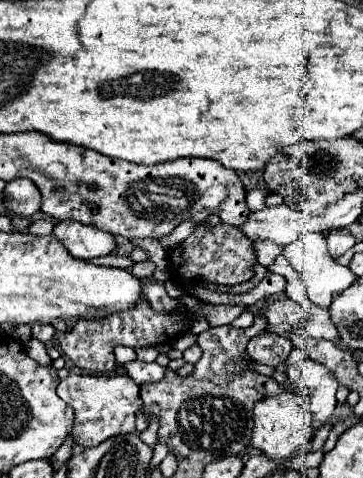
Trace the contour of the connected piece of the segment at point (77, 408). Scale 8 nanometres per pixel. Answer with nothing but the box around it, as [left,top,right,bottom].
[58,373,142,447]

